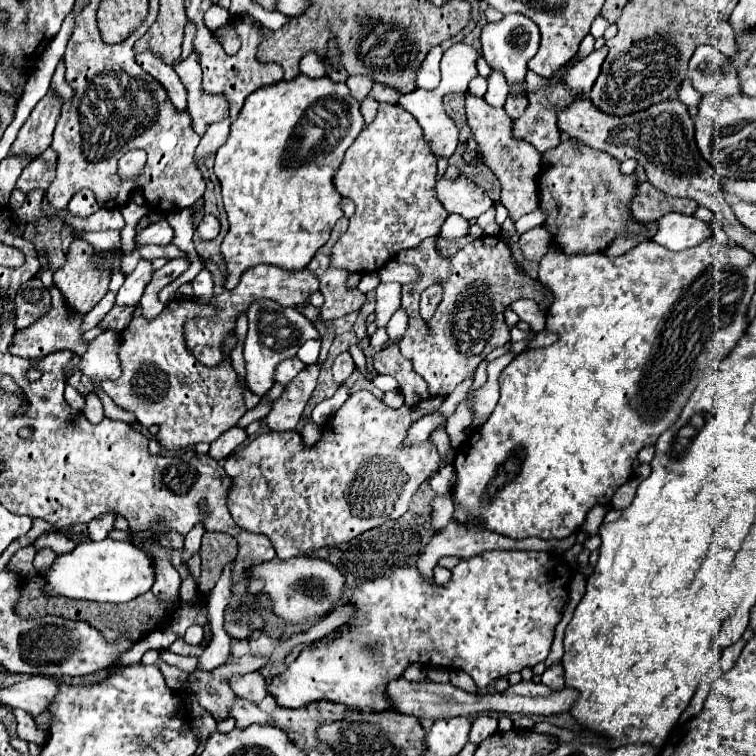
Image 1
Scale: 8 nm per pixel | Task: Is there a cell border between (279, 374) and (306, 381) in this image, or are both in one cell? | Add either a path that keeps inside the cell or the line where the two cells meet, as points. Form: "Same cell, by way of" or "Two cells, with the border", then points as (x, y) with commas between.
Two cells, with the border (285, 386), (290, 381), (292, 381), (292, 379), (295, 379), (296, 375), (298, 375), (298, 373), (301, 373), (307, 366)

